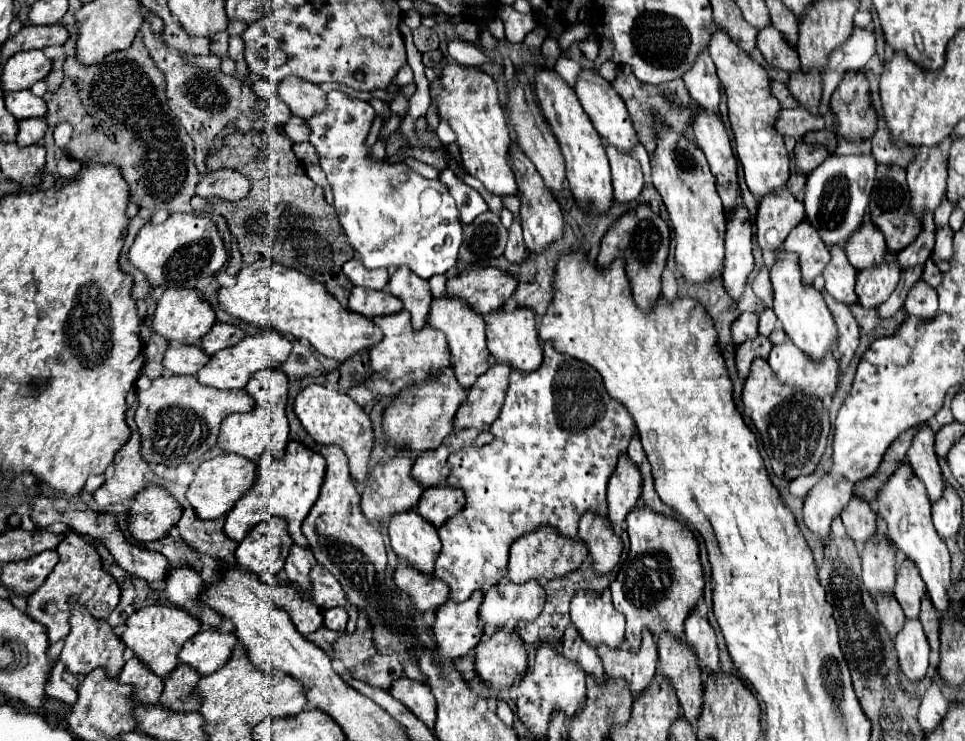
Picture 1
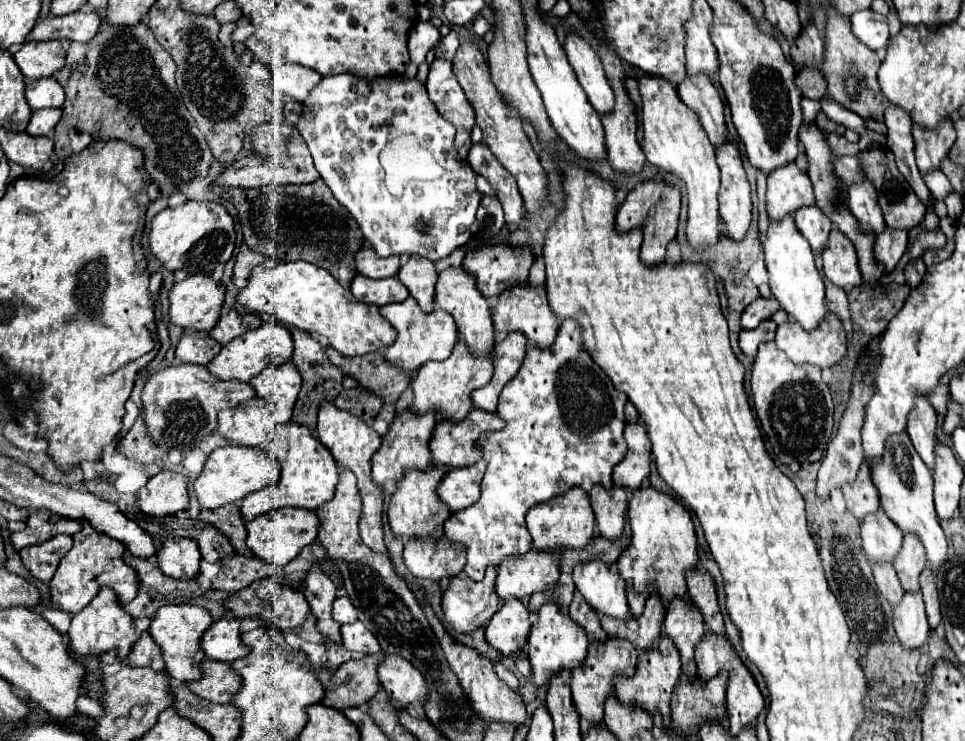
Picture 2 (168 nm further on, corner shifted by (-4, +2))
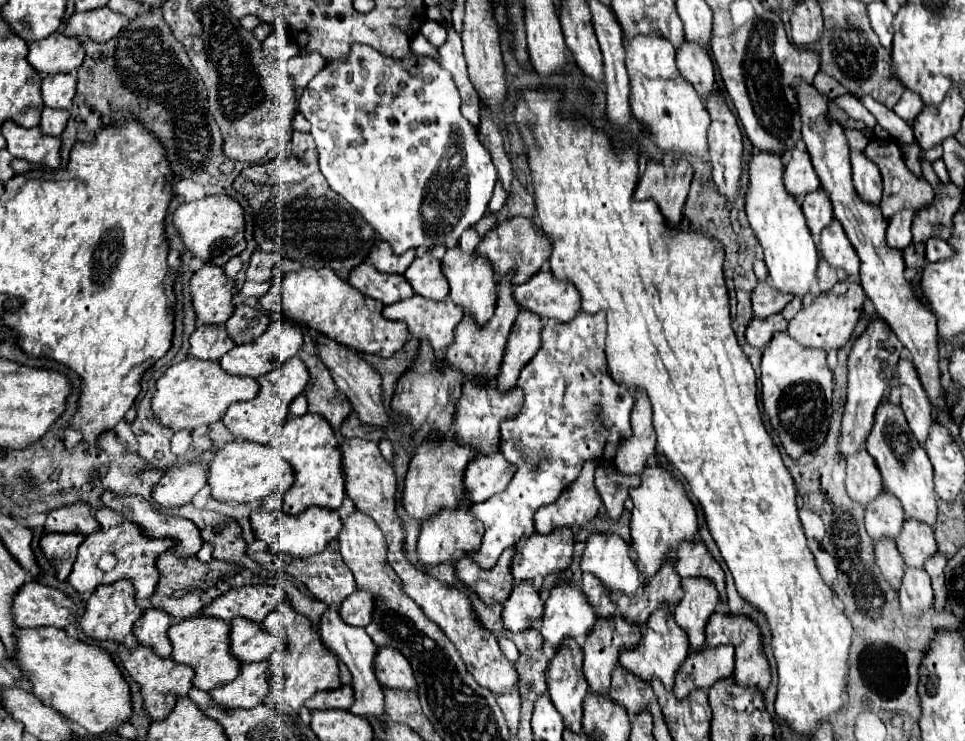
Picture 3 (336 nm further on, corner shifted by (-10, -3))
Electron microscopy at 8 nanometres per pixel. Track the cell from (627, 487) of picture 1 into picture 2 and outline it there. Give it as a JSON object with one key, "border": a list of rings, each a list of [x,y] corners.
{"border":[[[642,419],[628,421],[624,437],[628,441],[626,457],[614,467],[612,479],[618,487],[626,487],[630,491],[644,485],[650,475],[650,449],[652,443],[648,439],[648,427]]]}

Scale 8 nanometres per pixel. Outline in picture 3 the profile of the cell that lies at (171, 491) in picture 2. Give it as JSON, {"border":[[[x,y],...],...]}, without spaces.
{"border":[[[172,466],[168,474],[152,488],[152,498],[162,508],[180,508],[190,504],[194,494],[206,484],[208,466]]]}

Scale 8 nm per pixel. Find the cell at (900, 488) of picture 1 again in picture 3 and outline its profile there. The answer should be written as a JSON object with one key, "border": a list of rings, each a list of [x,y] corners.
{"border":[[[882,402],[878,406],[872,432],[866,440],[866,450],[874,458],[878,470],[884,478],[884,490],[900,500],[906,518],[920,520],[920,522],[928,524],[930,528],[934,528],[936,516],[938,516],[938,506],[936,506],[932,464],[928,460],[926,450],[918,444],[918,440],[914,440],[914,434],[908,428],[902,408],[894,408],[894,404],[886,404],[886,402]]]}

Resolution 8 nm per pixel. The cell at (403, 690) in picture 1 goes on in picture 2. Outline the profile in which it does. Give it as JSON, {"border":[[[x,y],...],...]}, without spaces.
{"border":[[[386,653],[384,663],[380,663],[378,667],[378,675],[380,675],[380,685],[386,689],[388,697],[400,707],[408,707],[412,703],[424,705],[428,695],[428,685],[420,675],[420,671],[400,655]]]}

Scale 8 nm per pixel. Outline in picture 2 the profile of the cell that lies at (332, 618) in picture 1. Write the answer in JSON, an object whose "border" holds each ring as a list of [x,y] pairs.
{"border":[[[338,597],[336,601],[334,601],[334,611],[332,611],[332,615],[334,615],[334,619],[340,623],[340,625],[344,625],[344,623],[354,623],[358,617],[356,617],[356,609],[354,609],[354,605],[352,605],[352,601],[350,601],[350,597]]]}

